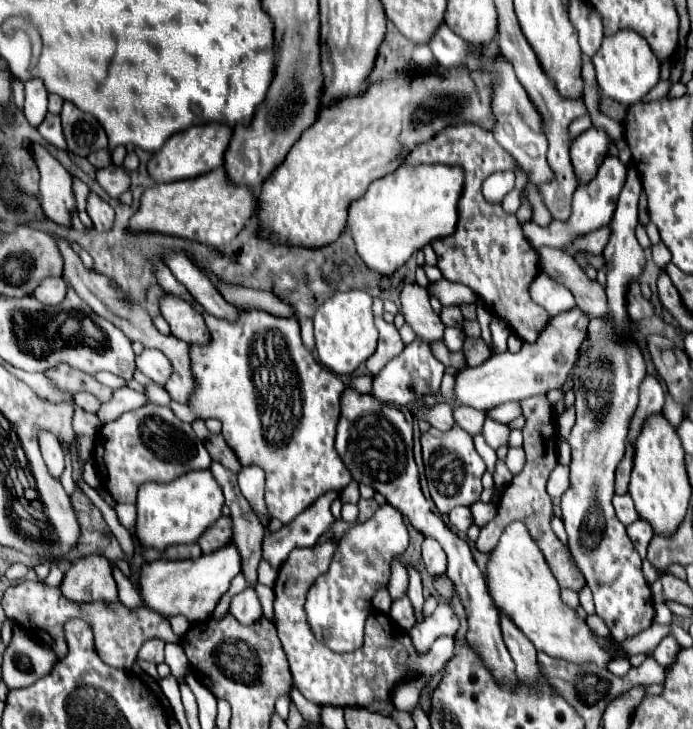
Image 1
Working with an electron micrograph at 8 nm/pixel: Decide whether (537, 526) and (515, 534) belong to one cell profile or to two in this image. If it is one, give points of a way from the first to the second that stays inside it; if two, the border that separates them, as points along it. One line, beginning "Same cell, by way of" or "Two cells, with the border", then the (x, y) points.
Two cells, with the border (488, 555), (497, 547), (502, 533), (513, 522), (522, 522), (527, 527), (530, 537), (535, 541), (535, 546), (542, 552), (547, 565)

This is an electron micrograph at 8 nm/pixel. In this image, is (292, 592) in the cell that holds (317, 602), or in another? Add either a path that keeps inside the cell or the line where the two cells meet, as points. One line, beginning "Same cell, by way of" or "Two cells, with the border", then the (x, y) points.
Two cells, with the border (305, 591), (304, 612), (308, 616), (315, 638), (318, 638), (331, 650), (338, 653), (349, 653), (360, 649), (363, 645), (365, 624), (372, 610)

